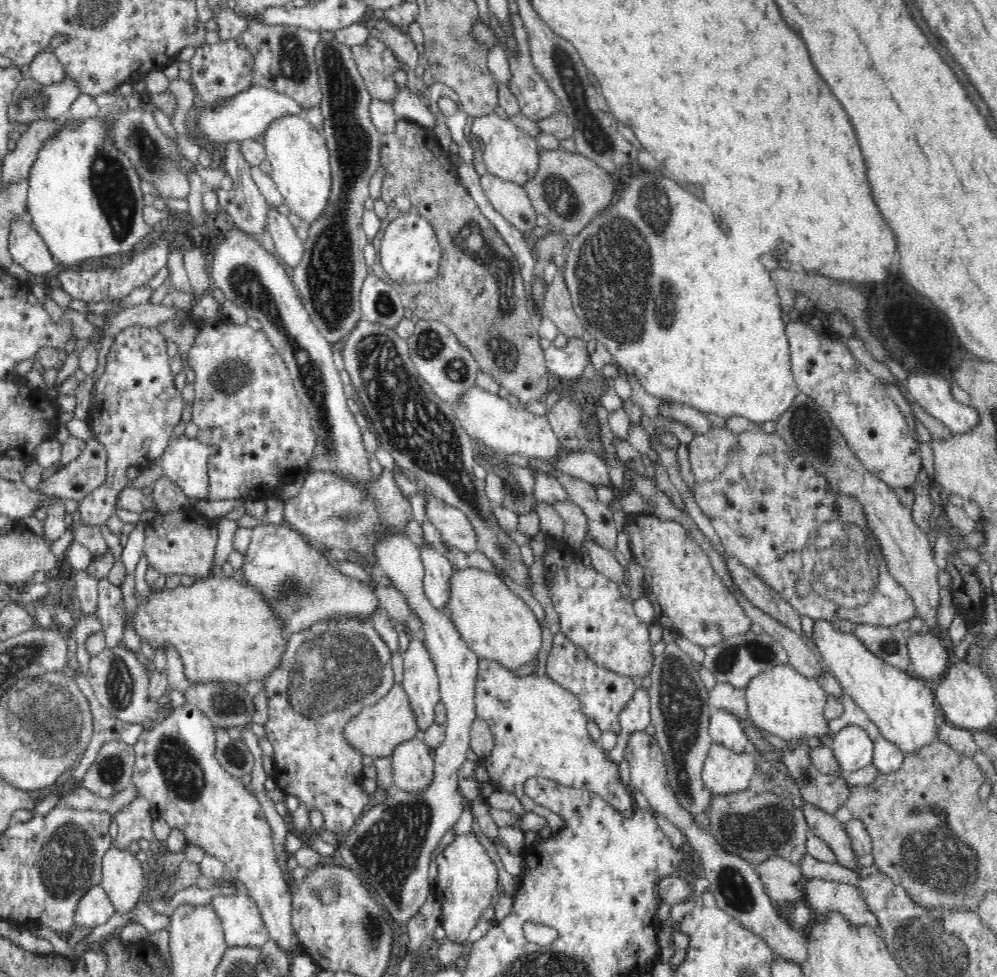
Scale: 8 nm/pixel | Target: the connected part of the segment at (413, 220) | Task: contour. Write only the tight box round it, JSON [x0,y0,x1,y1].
[379,212,442,284]

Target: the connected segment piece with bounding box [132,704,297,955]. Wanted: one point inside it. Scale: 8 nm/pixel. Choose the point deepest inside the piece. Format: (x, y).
(176, 769)

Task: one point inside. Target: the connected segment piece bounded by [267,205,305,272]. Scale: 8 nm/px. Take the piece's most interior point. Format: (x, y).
(290, 249)

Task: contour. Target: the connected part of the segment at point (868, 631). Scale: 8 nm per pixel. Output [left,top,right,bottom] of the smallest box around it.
[853,623,913,672]

